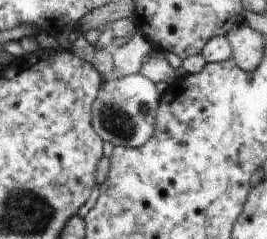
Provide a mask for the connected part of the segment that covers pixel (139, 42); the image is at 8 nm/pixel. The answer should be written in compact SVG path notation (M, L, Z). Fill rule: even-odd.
M134 34L125 44L111 49L114 70L112 78L118 79L128 74L136 74L142 68L142 58L151 51L151 44L138 34Z

